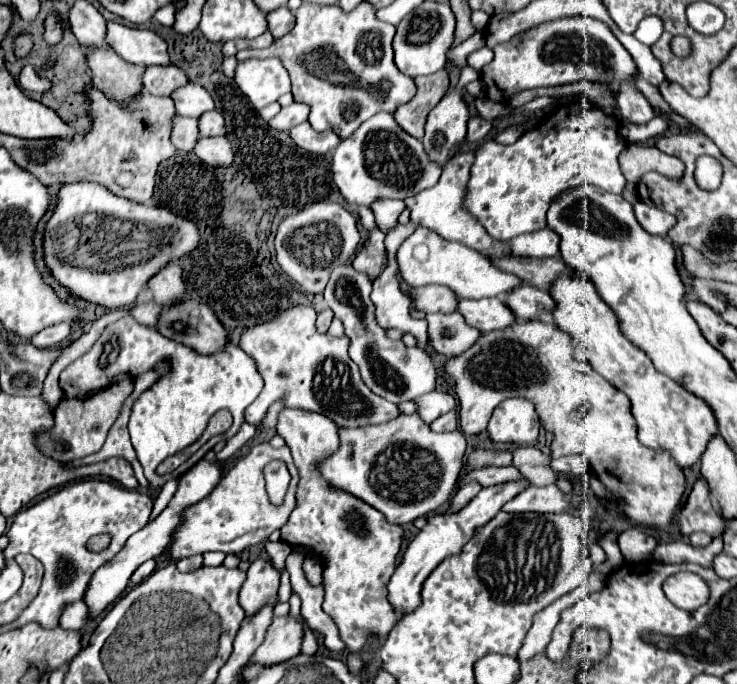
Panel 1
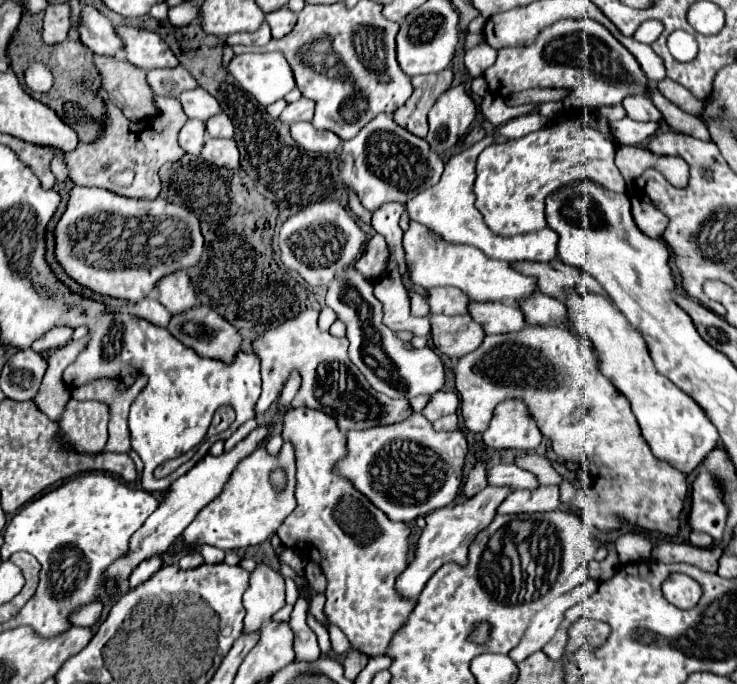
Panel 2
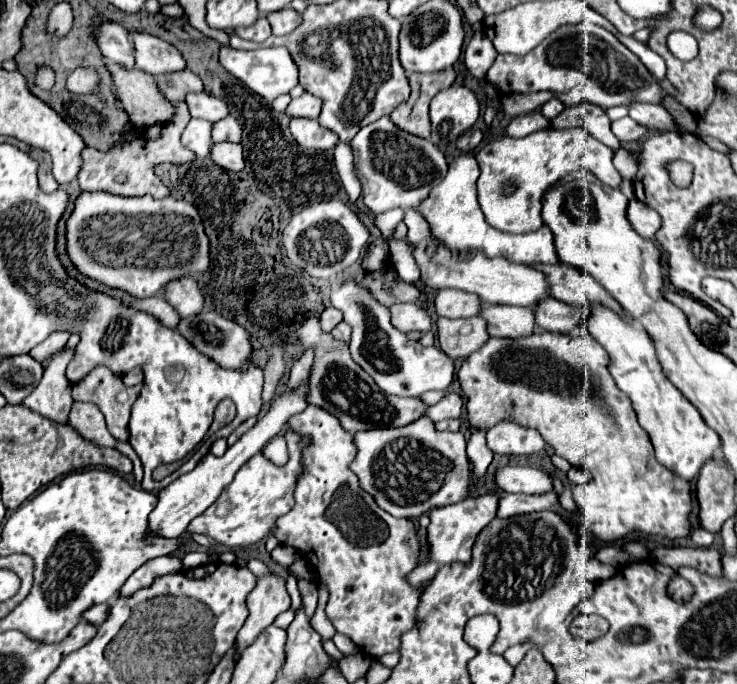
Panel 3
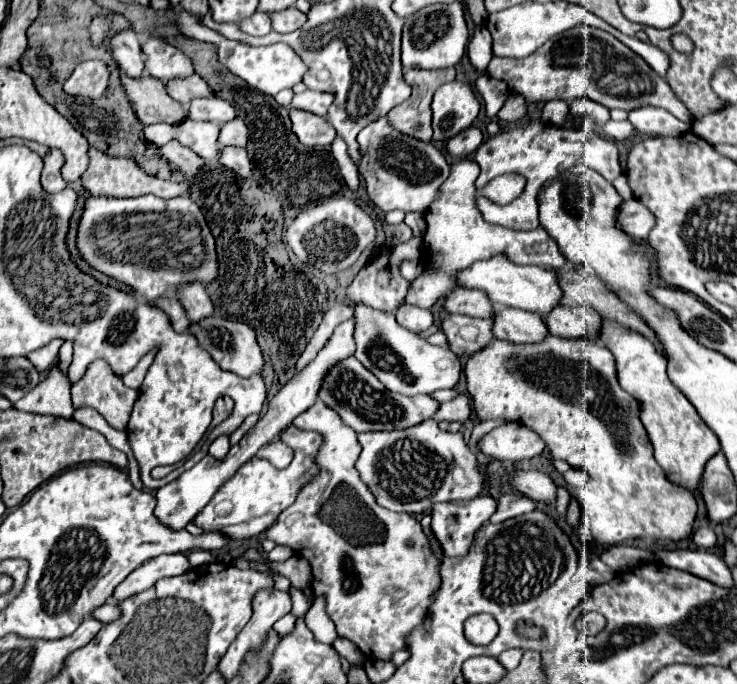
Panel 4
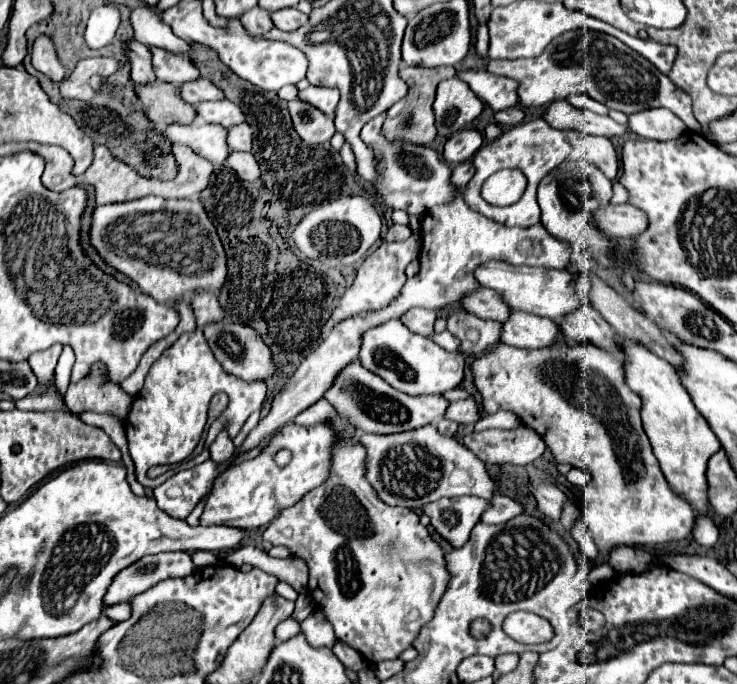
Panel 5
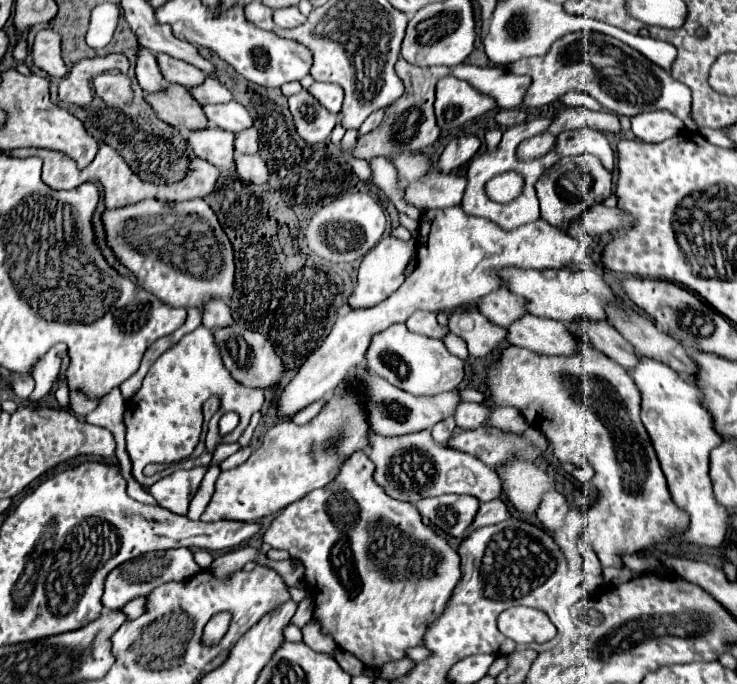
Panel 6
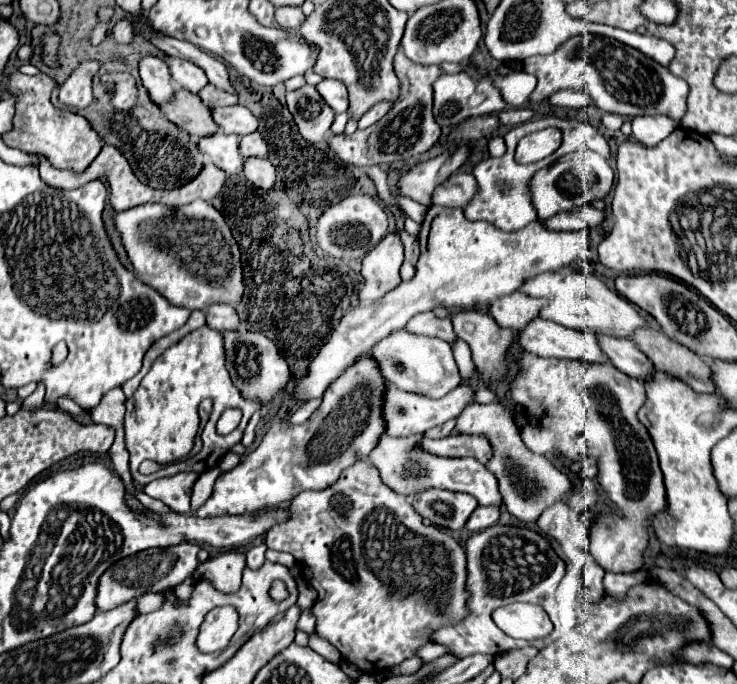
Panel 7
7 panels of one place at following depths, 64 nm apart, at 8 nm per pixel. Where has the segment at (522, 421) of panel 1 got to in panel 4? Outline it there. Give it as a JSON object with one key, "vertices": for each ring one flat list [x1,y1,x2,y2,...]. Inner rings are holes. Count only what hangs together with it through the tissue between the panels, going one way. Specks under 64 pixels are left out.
{"vertices":[[510,422,484,434,478,440,476,448,480,448,480,452,492,460,520,462,542,454,544,440,534,430,518,422]]}

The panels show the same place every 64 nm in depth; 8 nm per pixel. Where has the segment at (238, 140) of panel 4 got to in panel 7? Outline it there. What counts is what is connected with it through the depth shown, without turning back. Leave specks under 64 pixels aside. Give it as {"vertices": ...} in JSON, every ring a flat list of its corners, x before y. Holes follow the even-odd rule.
{"vertices":[[260,132,240,138,240,152,244,158,268,158,268,144]]}

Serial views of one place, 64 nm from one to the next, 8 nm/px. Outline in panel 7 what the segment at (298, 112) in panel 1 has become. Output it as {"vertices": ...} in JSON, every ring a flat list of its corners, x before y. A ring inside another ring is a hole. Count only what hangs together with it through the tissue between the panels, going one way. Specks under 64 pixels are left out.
{"vertices":[[326,78,324,82,318,84,318,92,320,92,320,96,324,96,326,104,334,112,346,112,348,110,348,90,346,90,344,82,334,80,334,78]]}

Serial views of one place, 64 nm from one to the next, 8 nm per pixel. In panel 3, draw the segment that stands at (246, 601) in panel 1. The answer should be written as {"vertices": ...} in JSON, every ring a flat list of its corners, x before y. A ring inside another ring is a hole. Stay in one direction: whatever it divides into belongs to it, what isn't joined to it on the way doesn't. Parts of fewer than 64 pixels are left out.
{"vertices":[[264,576,258,580,254,592,248,594,250,616,236,638,234,658,238,660,242,650,248,648,260,632,270,626,278,614,290,608,290,596,286,592,286,582,280,576]]}

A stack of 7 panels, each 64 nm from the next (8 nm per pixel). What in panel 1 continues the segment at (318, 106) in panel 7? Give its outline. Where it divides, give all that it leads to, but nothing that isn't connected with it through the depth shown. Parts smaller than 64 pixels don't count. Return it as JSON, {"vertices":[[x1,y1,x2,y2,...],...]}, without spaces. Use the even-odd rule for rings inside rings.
{"vertices":[[302,122,298,126,294,126,290,130,290,136,292,140,306,152,312,152,312,154,326,154,326,152,332,152,340,138,332,132,332,130,324,130,324,132,316,132,310,122]]}

